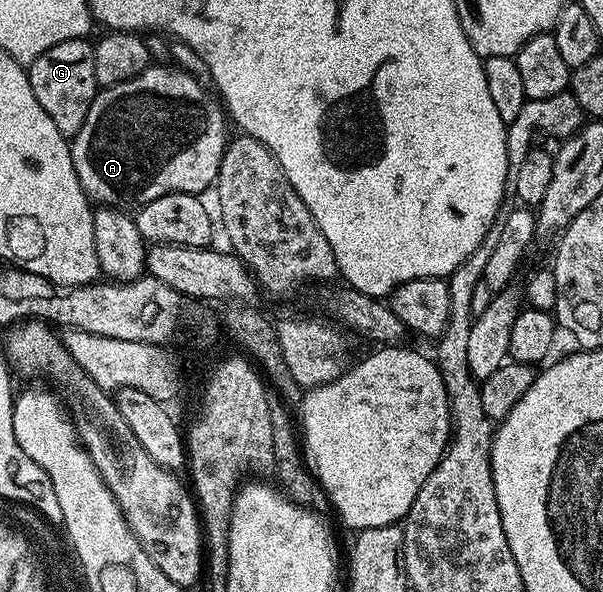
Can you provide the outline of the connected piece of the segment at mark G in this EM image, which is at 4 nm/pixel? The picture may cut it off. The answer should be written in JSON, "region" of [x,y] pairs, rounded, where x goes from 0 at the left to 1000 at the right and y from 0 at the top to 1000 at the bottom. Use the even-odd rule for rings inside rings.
{"region":[[[138,63],[109,66],[109,73],[96,73],[83,79],[83,86],[63,93],[63,100],[56,100],[45,118],[56,167],[70,174],[70,188],[90,201],[90,215],[96,215],[106,231],[124,231],[143,194],[149,191],[149,174],[163,155],[156,127],[154,71]]]}

